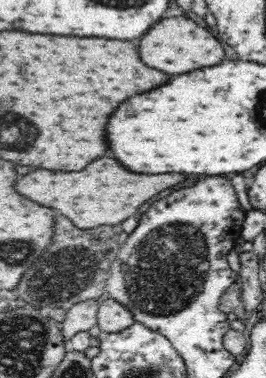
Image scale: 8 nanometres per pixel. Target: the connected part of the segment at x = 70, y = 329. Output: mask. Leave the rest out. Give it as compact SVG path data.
M88 299L74 304L66 311L66 319L60 323L64 342L69 347L70 339L78 332L88 331L97 325L97 313L99 304L96 299Z

